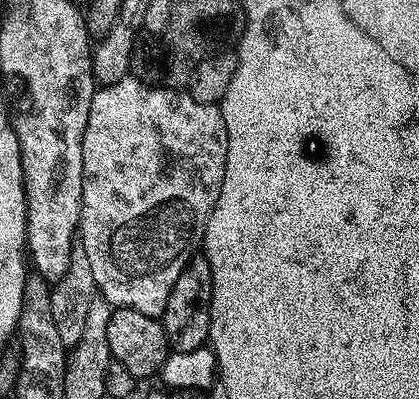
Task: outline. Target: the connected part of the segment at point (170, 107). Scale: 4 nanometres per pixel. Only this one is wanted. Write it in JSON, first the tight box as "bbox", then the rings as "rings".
{"bbox":[78,75,227,317],"rings":[[[125,75],[117,82],[96,87],[93,102],[89,102],[89,122],[85,122],[83,135],[83,205],[79,219],[78,239],[83,253],[89,258],[89,267],[93,270],[93,282],[98,295],[115,308],[141,310],[141,314],[162,317],[165,302],[169,302],[169,290],[177,282],[177,274],[196,255],[203,242],[203,231],[207,228],[209,214],[217,202],[221,182],[225,178],[225,154],[227,153],[227,135],[225,118],[219,104],[202,104],[192,98],[190,91],[176,90],[166,86],[143,84],[133,75]]]}

